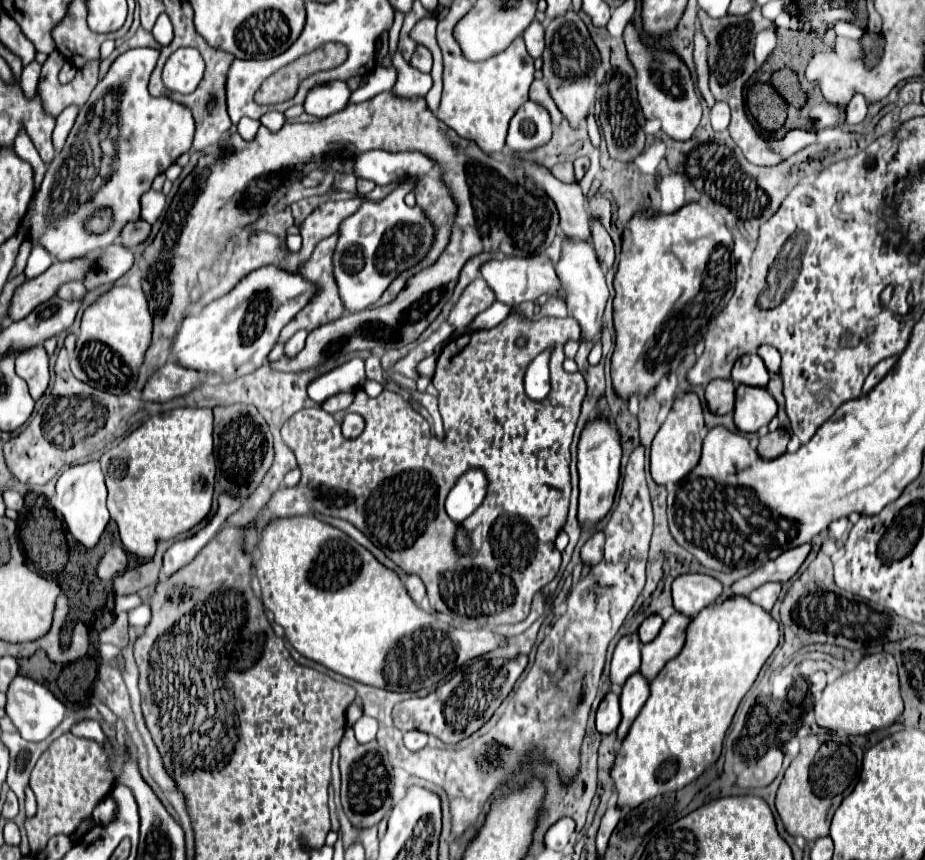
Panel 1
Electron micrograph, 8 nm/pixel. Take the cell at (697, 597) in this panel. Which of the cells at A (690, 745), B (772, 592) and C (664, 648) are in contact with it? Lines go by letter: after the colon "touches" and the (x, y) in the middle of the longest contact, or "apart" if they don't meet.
A: touches (703, 608)
B: apart
C: touches (683, 614)

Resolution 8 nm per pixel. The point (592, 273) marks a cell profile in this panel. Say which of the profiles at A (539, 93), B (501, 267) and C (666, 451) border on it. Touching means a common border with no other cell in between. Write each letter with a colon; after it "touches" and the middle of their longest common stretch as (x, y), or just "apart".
A: apart
B: touches (559, 281)
C: apart

